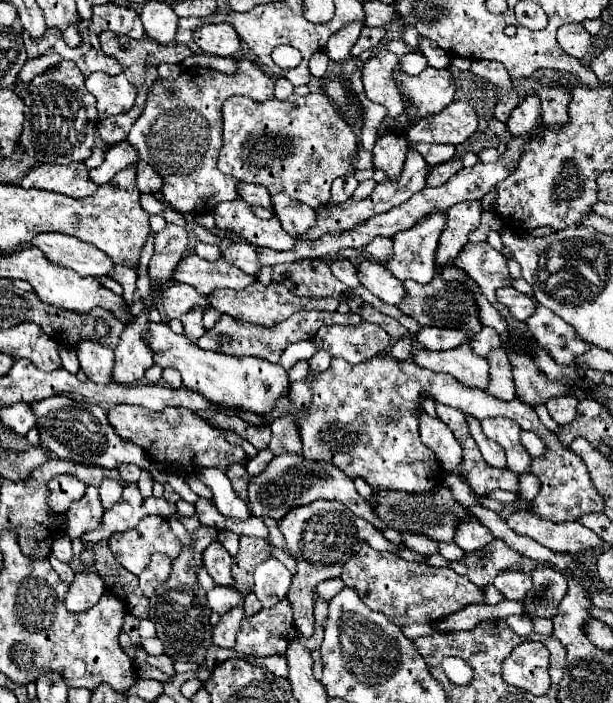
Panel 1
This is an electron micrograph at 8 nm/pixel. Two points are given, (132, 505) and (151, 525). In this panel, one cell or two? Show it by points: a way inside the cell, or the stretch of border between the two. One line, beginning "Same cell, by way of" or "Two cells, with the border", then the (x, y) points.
Two cells, with the border (108, 540), (115, 533), (134, 529), (139, 524), (139, 521), (143, 517), (147, 517), (147, 515), (159, 515), (159, 517), (167, 518)

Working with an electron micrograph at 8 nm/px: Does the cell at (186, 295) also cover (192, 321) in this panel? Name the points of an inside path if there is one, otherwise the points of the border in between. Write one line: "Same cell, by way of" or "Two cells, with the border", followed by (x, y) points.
Two cells, with the border (180, 318), (181, 315), (184, 315), (185, 313), (191, 311), (193, 307), (200, 307), (202, 308), (202, 310), (204, 310)

